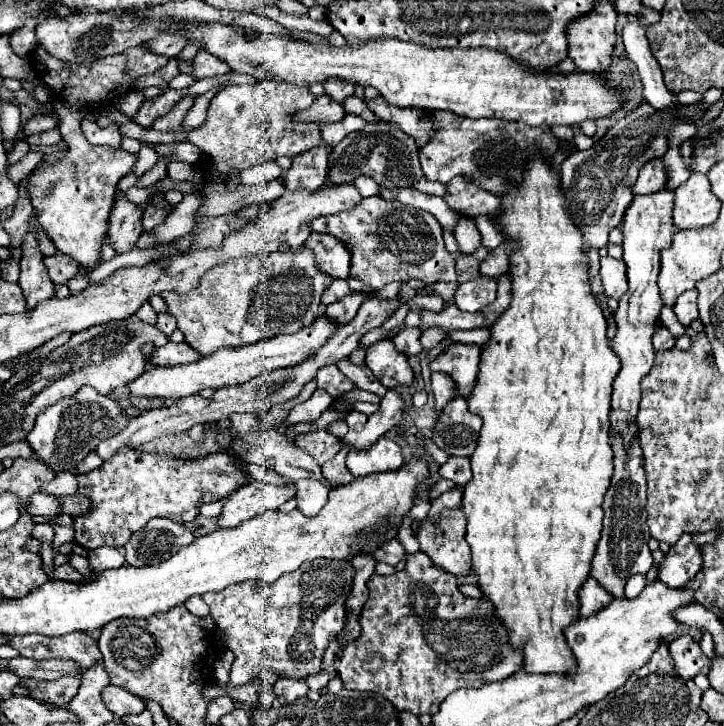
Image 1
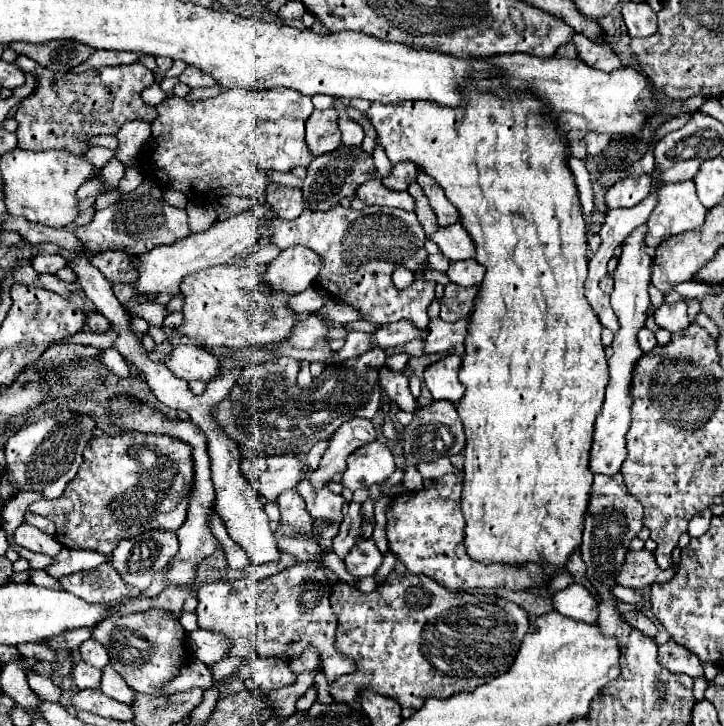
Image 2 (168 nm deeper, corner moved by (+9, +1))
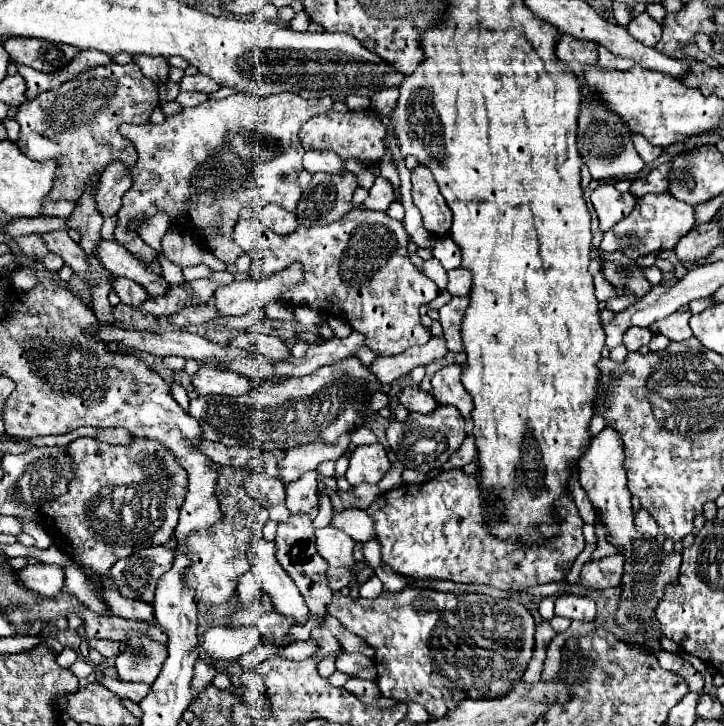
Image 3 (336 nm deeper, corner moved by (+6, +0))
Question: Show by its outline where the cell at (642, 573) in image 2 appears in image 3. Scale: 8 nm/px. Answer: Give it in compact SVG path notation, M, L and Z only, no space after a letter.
M611 555L599 561L585 563L581 571L581 585L595 589L619 587L621 577L623 577L623 555Z

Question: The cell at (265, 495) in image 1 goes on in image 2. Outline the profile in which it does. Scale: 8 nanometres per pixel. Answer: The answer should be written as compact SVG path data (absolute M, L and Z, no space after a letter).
M318 442L308 454L268 456L268 470L258 482L260 494L264 494L264 498L278 498L284 490L294 488L304 478L304 466L316 470L326 446L328 442Z

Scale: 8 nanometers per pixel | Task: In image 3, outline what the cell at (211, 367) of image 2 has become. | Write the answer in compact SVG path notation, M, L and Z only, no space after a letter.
M199 367L191 377L199 395L245 395L251 389L251 381L243 375L231 375L231 371L215 371L215 367Z

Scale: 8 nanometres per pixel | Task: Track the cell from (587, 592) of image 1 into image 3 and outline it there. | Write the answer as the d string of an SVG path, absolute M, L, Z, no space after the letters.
M561 595L555 601L555 615L567 617L571 621L593 621L595 619L595 601L591 597L579 595Z

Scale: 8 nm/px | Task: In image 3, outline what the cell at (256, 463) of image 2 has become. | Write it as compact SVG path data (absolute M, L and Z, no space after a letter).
M255 473L249 475L243 483L245 489L249 491L249 495L253 495L253 499L257 499L261 503L261 507L265 507L269 511L269 519L287 521L289 511L287 511L287 503L285 503L287 501L285 485L267 473L259 473L259 475L257 477L255 477Z

